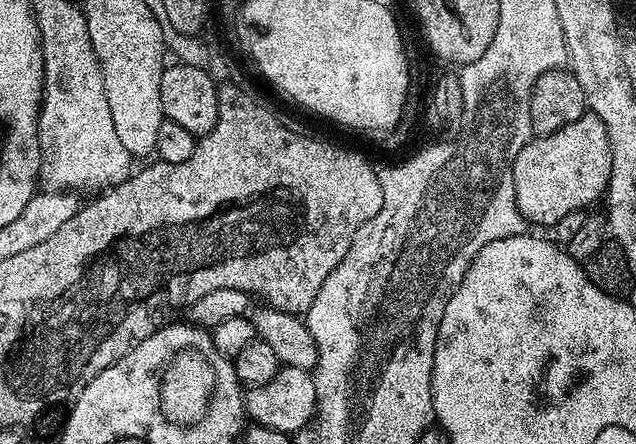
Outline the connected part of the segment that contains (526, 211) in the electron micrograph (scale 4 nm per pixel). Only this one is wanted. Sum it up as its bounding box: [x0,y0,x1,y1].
[513,113,613,229]

